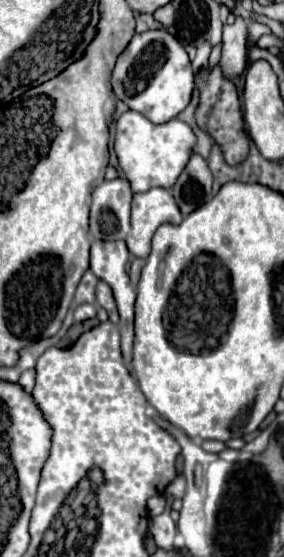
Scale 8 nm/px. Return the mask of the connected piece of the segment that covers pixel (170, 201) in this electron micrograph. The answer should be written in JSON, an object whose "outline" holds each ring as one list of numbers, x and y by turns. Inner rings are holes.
{"outline":[[150,188,148,192,134,194,134,200,132,200,132,230,126,236,128,250,138,258,148,258,150,242,152,242,156,228,162,226,162,224,180,224,180,222,182,222,180,208,174,202,174,196,168,188]]}

